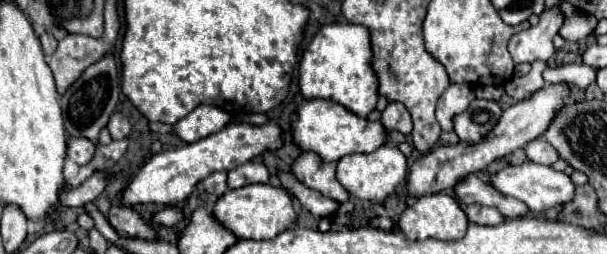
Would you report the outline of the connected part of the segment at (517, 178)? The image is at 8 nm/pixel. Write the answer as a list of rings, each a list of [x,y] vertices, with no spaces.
[[[522,163],[522,165],[508,165],[504,167],[502,171],[494,173],[490,177],[490,183],[504,195],[510,195],[510,197],[516,197],[520,201],[524,201],[528,205],[530,211],[544,211],[544,209],[552,209],[552,207],[558,207],[558,205],[564,205],[564,203],[570,203],[574,199],[574,189],[576,185],[572,183],[572,179],[562,173],[562,171],[556,171],[548,165],[538,165],[538,163]]]

